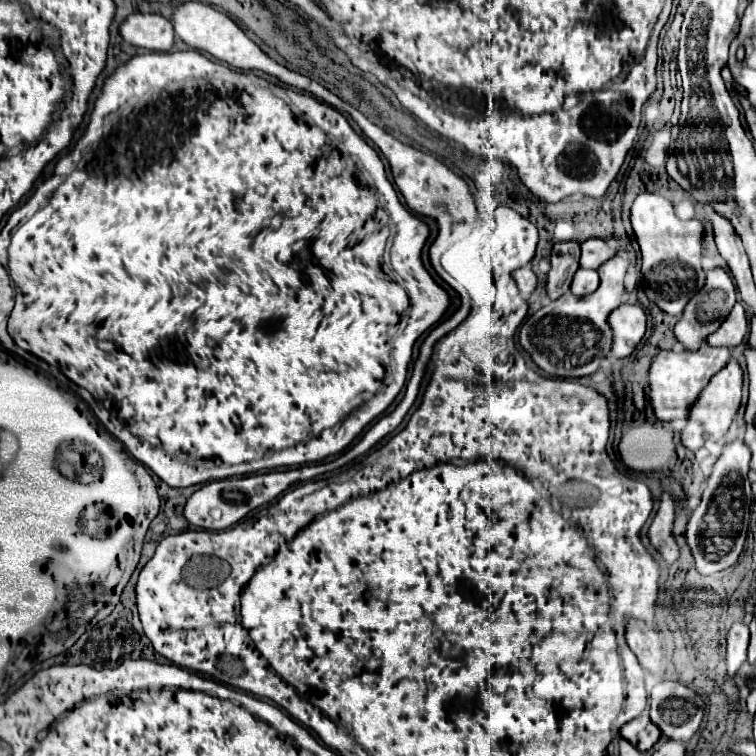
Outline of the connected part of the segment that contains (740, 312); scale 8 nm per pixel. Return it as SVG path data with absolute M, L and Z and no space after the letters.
M740 303L734 305L732 313L724 319L724 323L718 327L716 333L710 333L706 337L708 345L724 345L724 347L736 347L744 341L748 333L748 319L746 311Z

